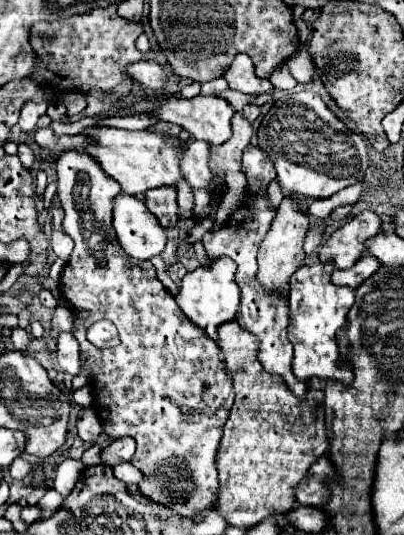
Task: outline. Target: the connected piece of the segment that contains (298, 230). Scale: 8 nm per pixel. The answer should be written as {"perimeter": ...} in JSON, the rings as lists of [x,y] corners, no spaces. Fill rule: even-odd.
{"perimeter":[[[286,196],[276,210],[276,218],[272,220],[268,234],[258,246],[258,282],[266,290],[286,290],[290,276],[298,270],[298,266],[304,264],[304,258],[306,258],[304,236],[306,236],[308,224],[310,220],[306,216],[306,210],[300,204],[296,204],[290,196]]]}

